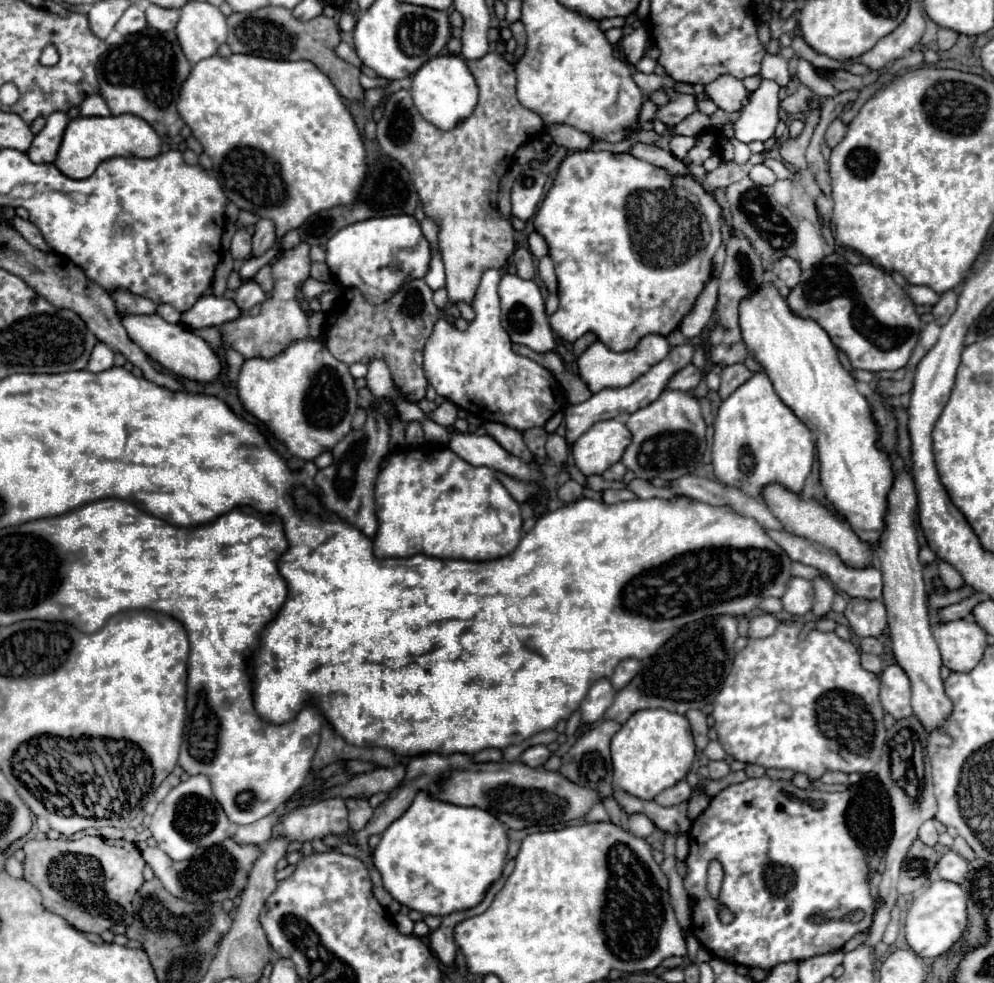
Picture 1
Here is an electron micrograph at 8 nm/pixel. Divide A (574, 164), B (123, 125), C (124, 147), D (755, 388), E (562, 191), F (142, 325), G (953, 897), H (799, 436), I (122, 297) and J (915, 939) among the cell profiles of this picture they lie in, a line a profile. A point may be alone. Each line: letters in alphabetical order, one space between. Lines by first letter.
A E
B C
D H
F
G J
I

